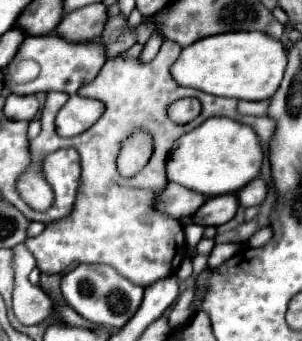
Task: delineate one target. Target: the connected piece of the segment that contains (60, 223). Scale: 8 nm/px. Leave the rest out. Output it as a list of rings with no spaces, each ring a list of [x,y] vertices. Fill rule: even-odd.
[[[166,40],[158,52],[158,56],[148,62],[140,64],[138,58],[124,60],[122,56],[116,56],[112,60],[106,60],[104,68],[96,76],[94,82],[82,86],[78,90],[80,96],[96,98],[106,104],[106,112],[100,116],[100,120],[88,128],[86,132],[74,136],[74,138],[62,138],[56,134],[54,118],[58,110],[66,104],[68,94],[66,92],[48,92],[46,102],[42,108],[40,134],[30,142],[30,156],[32,162],[26,168],[24,174],[20,174],[20,180],[16,180],[16,192],[20,192],[20,198],[30,204],[37,211],[46,211],[54,201],[54,192],[50,184],[44,180],[44,174],[40,172],[42,160],[46,154],[54,152],[56,148],[64,148],[66,144],[72,144],[80,152],[80,188],[74,202],[74,212],[68,214],[64,220],[56,220],[44,228],[44,232],[36,238],[26,238],[26,248],[36,258],[36,264],[40,272],[44,274],[60,274],[72,268],[74,264],[108,264],[116,268],[124,278],[130,282],[148,288],[156,280],[176,274],[180,262],[186,256],[186,238],[184,238],[184,226],[178,220],[172,220],[152,208],[154,196],[166,186],[166,174],[164,164],[168,160],[168,152],[176,138],[182,134],[194,130],[198,124],[202,124],[206,118],[212,116],[228,116],[238,118],[242,124],[248,124],[258,134],[262,146],[268,146],[270,136],[274,132],[274,120],[268,116],[240,116],[236,112],[236,100],[234,98],[220,98],[212,94],[204,94],[194,88],[182,88],[178,86],[170,76],[170,64],[178,58],[180,46]],[[194,96],[202,102],[202,112],[198,118],[188,122],[186,126],[176,126],[166,116],[166,106],[178,98]],[[134,128],[146,128],[154,134],[154,152],[150,162],[136,174],[134,178],[120,178],[116,172],[116,156],[120,142],[128,136]]]

